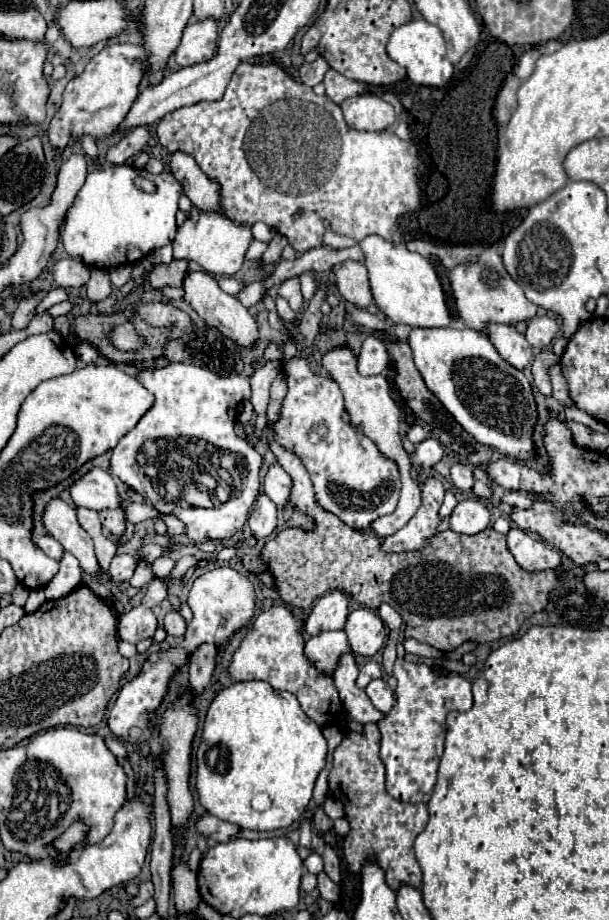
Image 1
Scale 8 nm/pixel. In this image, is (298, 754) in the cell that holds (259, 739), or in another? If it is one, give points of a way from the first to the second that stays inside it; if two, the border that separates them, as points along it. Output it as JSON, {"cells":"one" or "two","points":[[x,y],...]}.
{"cells":"one","points":[[280,750]]}

